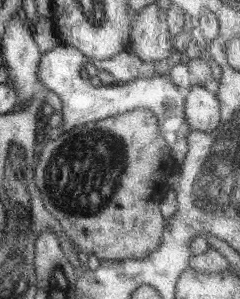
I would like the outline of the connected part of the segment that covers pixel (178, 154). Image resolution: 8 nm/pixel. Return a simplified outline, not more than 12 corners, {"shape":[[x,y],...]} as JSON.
{"shape":[[64,43],[40,59],[39,83],[62,101],[61,127],[147,108],[173,159],[191,128],[185,89],[165,75],[95,87],[86,56]]}

